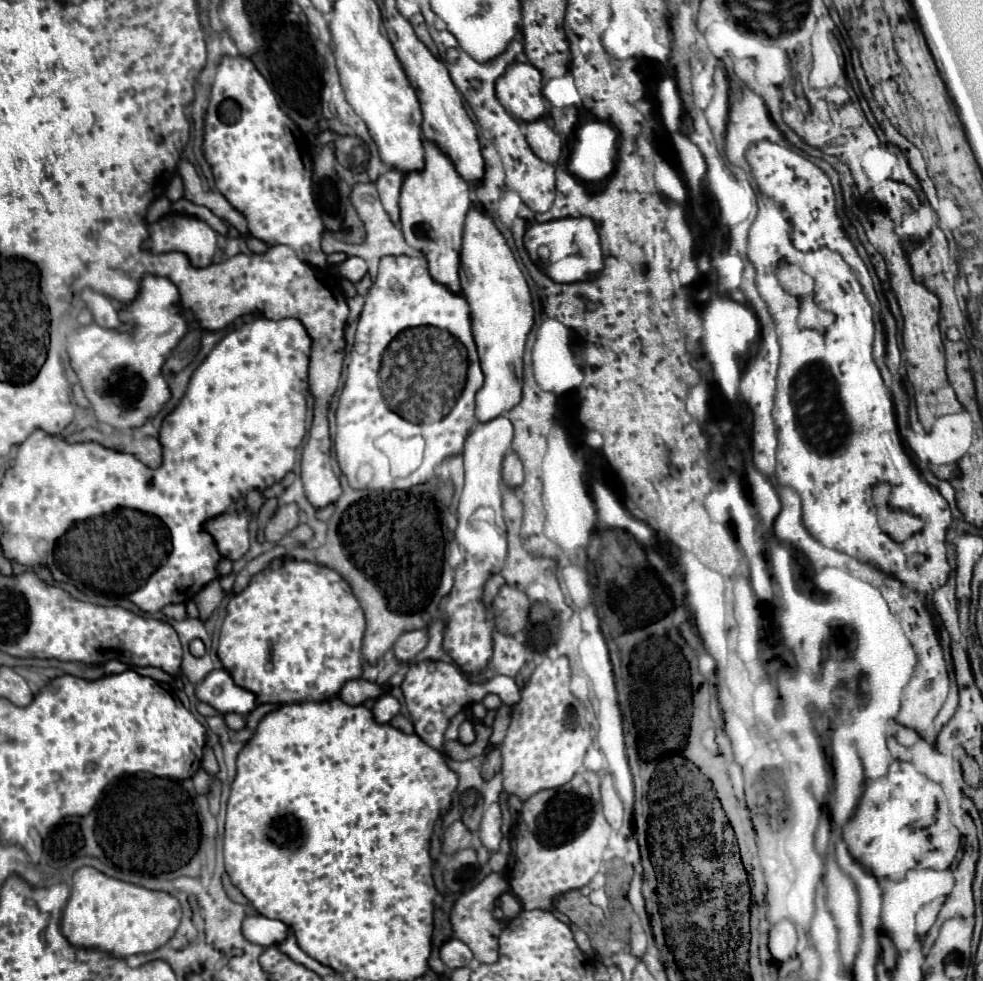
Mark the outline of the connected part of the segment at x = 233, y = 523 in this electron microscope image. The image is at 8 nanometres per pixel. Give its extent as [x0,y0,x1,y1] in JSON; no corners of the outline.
[203,490,265,560]

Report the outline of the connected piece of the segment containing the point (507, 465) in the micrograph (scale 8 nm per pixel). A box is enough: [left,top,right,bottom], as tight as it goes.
[503,452,523,488]

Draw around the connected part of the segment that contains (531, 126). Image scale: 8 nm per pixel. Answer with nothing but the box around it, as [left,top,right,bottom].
[525,118,561,164]

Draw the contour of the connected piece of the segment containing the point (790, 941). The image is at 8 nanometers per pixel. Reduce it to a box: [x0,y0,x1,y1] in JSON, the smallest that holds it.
[769,920,797,962]

